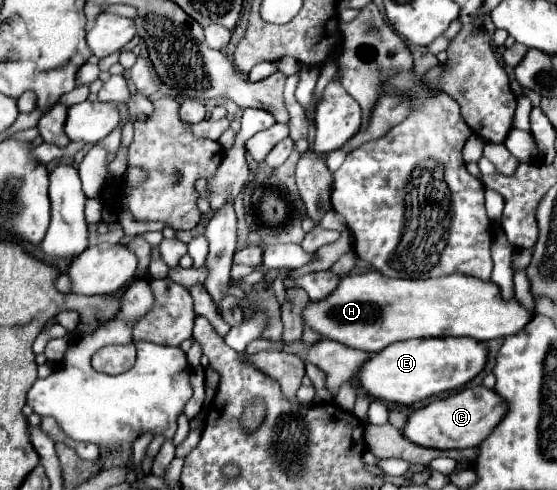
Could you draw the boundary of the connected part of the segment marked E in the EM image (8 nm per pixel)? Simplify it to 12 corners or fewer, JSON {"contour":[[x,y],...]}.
{"contour":[[470,337],[394,343],[358,371],[388,403],[454,391],[488,363]]}

